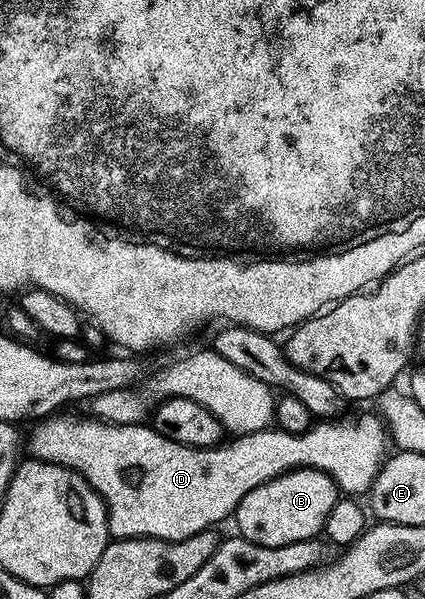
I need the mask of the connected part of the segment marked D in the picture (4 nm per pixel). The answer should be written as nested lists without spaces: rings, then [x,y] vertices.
[[[376,412],[373,413],[353,417],[350,421],[321,419],[302,433],[288,433],[276,427],[268,427],[253,434],[234,436],[229,439],[233,441],[210,445],[208,449],[175,443],[175,439],[167,439],[145,423],[110,425],[89,415],[50,415],[27,437],[27,449],[29,445],[33,452],[30,454],[38,461],[75,470],[101,496],[105,512],[109,514],[110,538],[154,537],[160,541],[182,541],[199,531],[217,527],[224,517],[232,518],[247,491],[255,491],[255,487],[293,469],[317,469],[320,473],[326,473],[342,494],[368,494],[387,456],[387,426]]]

